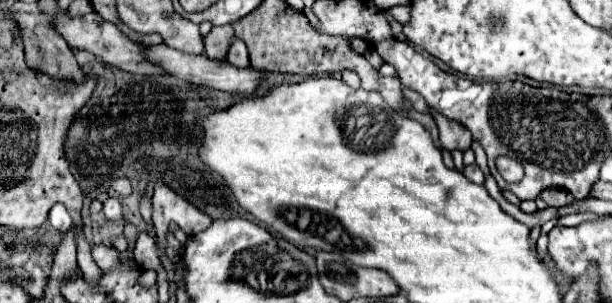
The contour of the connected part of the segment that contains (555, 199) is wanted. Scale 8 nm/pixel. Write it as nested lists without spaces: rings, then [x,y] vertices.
[[[548,189],[544,191],[544,201],[548,207],[564,207],[564,205],[570,205],[574,197],[570,197],[570,193],[560,189]]]

